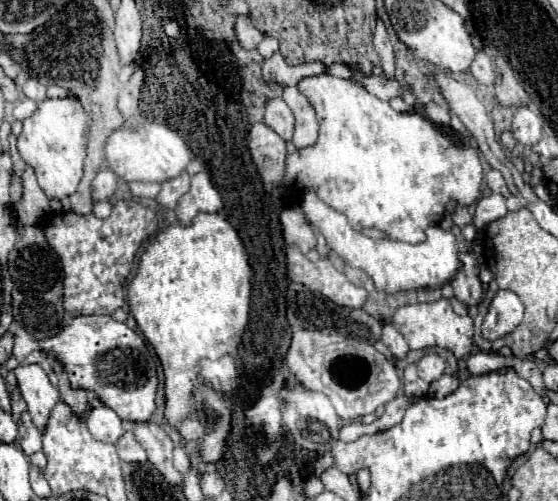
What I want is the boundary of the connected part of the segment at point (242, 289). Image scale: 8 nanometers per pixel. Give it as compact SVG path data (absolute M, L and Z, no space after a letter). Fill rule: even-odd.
M197 214L191 226L167 226L155 236L141 256L139 270L129 284L127 296L131 314L147 342L157 352L165 372L165 422L175 426L185 440L201 442L199 458L203 462L219 462L231 430L231 406L225 392L215 392L211 386L201 382L199 362L203 358L219 360L221 356L233 354L239 348L249 322L251 268L237 230L221 214Z

